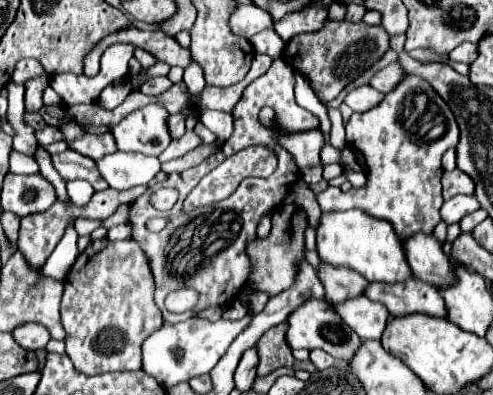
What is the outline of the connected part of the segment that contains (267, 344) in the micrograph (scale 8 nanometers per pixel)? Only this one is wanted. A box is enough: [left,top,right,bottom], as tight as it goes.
[257,323,315,377]

